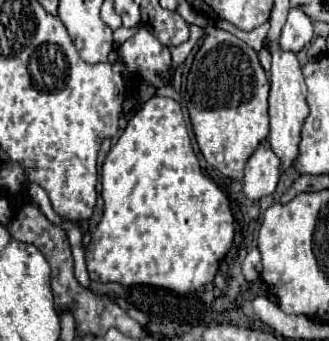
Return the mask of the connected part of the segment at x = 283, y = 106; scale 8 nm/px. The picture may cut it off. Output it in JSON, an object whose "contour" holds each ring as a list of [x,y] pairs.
{"contour":[[[271,44],[273,64],[271,64],[271,92],[269,92],[269,116],[271,116],[271,132],[267,136],[273,152],[281,160],[281,168],[289,170],[293,162],[299,158],[299,142],[301,142],[301,128],[309,114],[307,106],[307,86],[301,74],[301,66],[293,52],[283,52],[279,44]]]}

